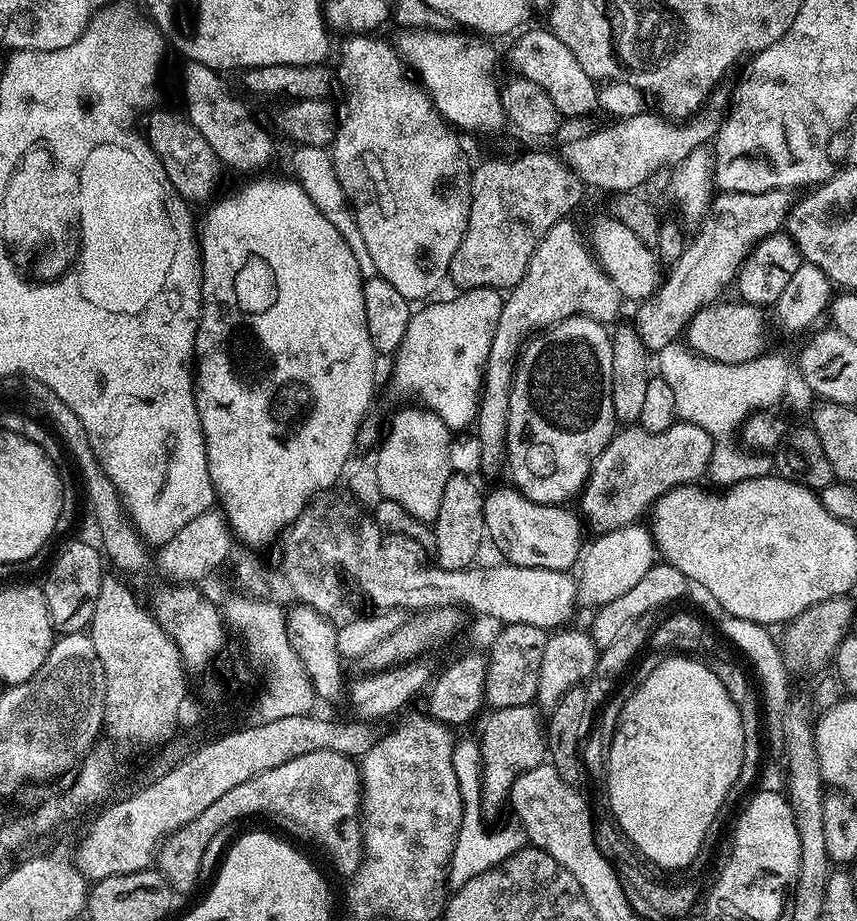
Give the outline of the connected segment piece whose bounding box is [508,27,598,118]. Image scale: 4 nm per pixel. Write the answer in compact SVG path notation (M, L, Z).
M547 27L523 32L515 37L517 40L513 42L512 53L508 56L513 70L516 71L515 75L542 86L542 90L550 94L554 106L558 106L561 117L595 113L598 108L598 84L590 78L590 74L586 74L586 70L582 70L582 66L578 66L578 58L574 58L574 54L570 54L570 50L566 50L564 43Z

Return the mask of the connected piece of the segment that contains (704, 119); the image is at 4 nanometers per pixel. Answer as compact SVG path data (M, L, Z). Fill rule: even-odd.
M711 106L705 107L695 116L680 123L671 118L665 118L655 111L653 112L652 110L645 110L636 117L626 117L617 119L615 122L605 123L604 127L588 138L575 139L574 142L564 142L558 155L563 160L564 165L570 170L574 170L574 174L578 174L580 181L589 189L601 188L604 194L635 192L641 187L639 184L646 183L655 172L660 172L663 168L668 167L668 169L671 169L673 166L682 163L694 149L705 147L720 131L722 123L722 112L720 116L719 110L711 108Z

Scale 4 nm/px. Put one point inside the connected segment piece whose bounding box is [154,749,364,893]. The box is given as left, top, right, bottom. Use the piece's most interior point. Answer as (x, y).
(319, 793)

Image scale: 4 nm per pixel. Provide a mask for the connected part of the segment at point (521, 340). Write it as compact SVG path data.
M565 218L550 226L546 238L538 242L530 262L526 266L526 274L503 297L498 314L498 326L494 330L494 338L490 342L490 354L486 358L484 367L484 386L480 390L480 405L476 411L474 433L480 443L480 468L488 476L496 476L506 468L508 454L508 415L510 414L510 390L516 377L516 366L520 363L520 353L524 345L537 334L555 328L563 320L571 320L574 316L585 316L587 320L597 320L605 326L617 323L616 315L620 312L622 297L617 288L610 282L610 278L601 270L589 247L580 238L579 232L572 225L571 219Z

